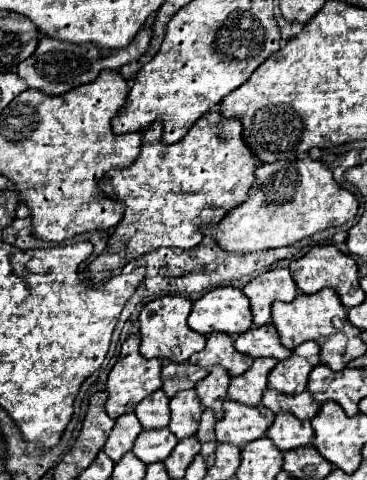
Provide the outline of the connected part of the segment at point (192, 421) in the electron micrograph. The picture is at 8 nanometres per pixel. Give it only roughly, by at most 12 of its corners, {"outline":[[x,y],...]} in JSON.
{"outline":[[195,389],[171,399],[169,431],[177,439],[193,437],[201,419]]}

